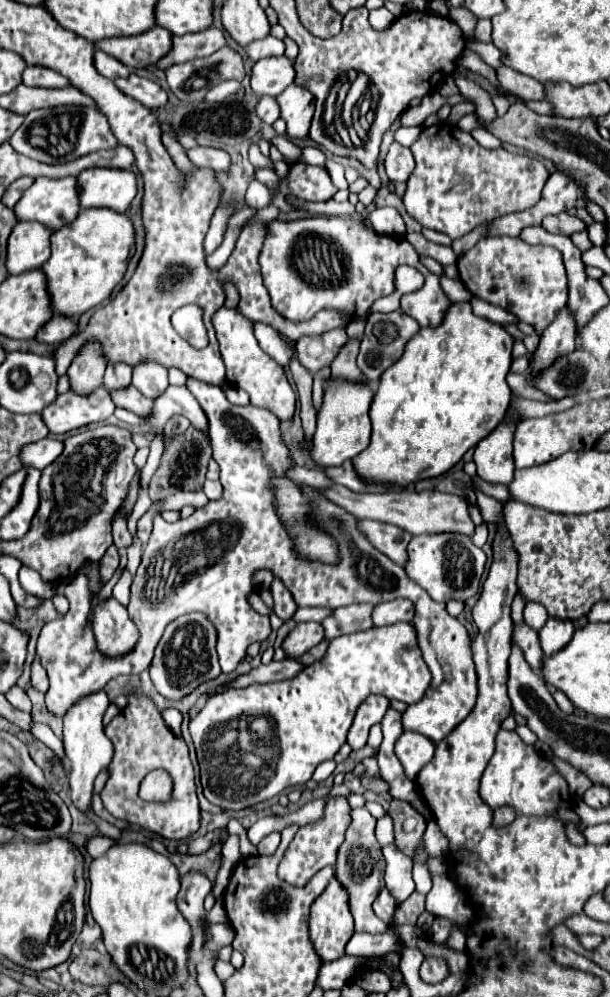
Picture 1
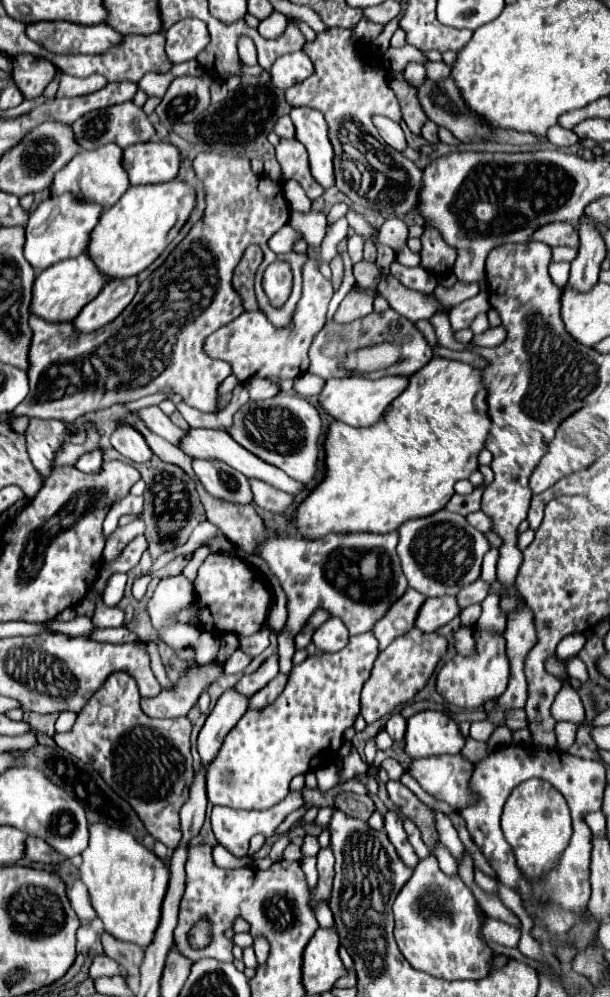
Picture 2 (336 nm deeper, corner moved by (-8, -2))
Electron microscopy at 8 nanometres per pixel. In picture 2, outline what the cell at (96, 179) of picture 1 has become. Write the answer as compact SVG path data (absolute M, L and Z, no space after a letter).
M151 140L125 148L123 166L131 184L159 184L173 180L179 172L181 154L165 140Z

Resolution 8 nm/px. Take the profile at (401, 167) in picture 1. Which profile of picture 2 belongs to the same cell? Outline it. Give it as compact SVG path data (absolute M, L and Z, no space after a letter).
M373 116L373 124L375 124L379 136L381 136L391 148L395 148L395 150L399 150L399 152L401 152L403 148L407 148L405 134L403 134L403 130L401 130L401 126L399 126L397 122L393 122L393 120L385 118L385 116Z

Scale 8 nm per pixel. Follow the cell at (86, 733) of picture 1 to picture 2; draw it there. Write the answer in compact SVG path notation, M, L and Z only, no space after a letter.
M105 824L89 826L89 846L79 866L81 880L89 890L91 906L105 930L123 942L147 948L161 918L161 902L169 884L169 870L151 850L139 844L129 832Z

